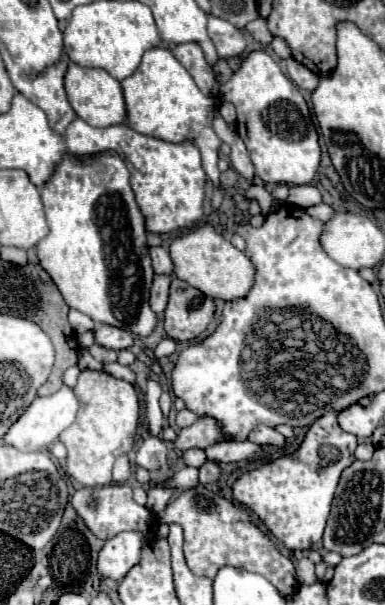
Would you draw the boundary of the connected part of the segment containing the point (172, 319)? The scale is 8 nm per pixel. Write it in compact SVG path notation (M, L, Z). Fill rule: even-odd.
M173 277L169 303L165 309L165 331L175 341L191 341L199 337L211 323L215 303L189 283Z

